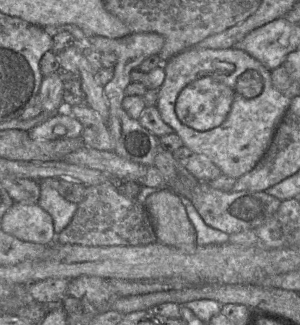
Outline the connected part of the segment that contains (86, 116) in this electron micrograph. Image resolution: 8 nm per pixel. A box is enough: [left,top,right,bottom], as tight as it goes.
[67,106,114,152]

